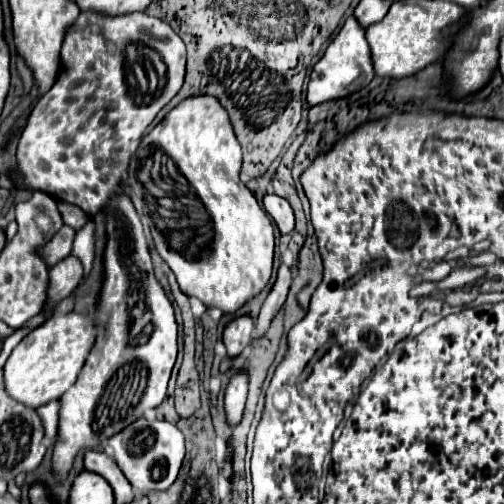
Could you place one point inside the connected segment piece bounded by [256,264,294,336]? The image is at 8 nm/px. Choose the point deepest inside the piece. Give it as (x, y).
(276, 298)

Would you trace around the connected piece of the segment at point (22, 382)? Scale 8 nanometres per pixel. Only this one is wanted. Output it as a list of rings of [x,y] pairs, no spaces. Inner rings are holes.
[[[60,314],[46,320],[30,332],[10,354],[4,366],[4,386],[18,402],[38,408],[46,402],[58,400],[78,378],[98,336],[96,320],[92,314]]]

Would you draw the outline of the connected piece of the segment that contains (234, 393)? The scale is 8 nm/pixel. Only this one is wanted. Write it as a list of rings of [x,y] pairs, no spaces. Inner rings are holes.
[[[244,372],[236,374],[228,388],[226,388],[226,414],[228,414],[228,422],[234,426],[240,422],[242,418],[242,410],[244,410],[244,402],[246,402],[246,392],[248,392],[248,376]]]

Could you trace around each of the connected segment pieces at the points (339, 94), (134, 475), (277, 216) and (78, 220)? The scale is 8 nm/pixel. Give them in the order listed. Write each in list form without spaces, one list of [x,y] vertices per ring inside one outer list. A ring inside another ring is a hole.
[[[350,16],[346,20],[346,24],[342,26],[342,30],[338,32],[338,36],[328,44],[324,56],[312,68],[306,100],[310,106],[330,102],[330,100],[340,100],[340,98],[346,98],[348,94],[354,94],[354,92],[362,90],[364,86],[368,86],[372,82],[372,78],[374,78],[374,68],[372,68],[370,46],[366,42],[362,26],[358,26],[356,18]]]
[[[138,418],[130,426],[126,426],[126,430],[114,434],[108,444],[114,450],[114,460],[118,462],[120,470],[124,472],[132,488],[140,492],[170,488],[184,460],[184,434],[166,420],[148,422],[146,418]]]
[[[266,194],[264,196],[264,208],[266,212],[274,218],[282,234],[290,234],[294,230],[294,210],[288,204],[288,200],[276,196],[276,194]]]
[[[58,202],[58,207],[64,224],[72,226],[74,230],[80,230],[80,228],[86,224],[88,216],[86,216],[86,214],[82,214],[82,210],[80,210],[78,206],[72,206],[72,204],[68,204],[68,202]]]

